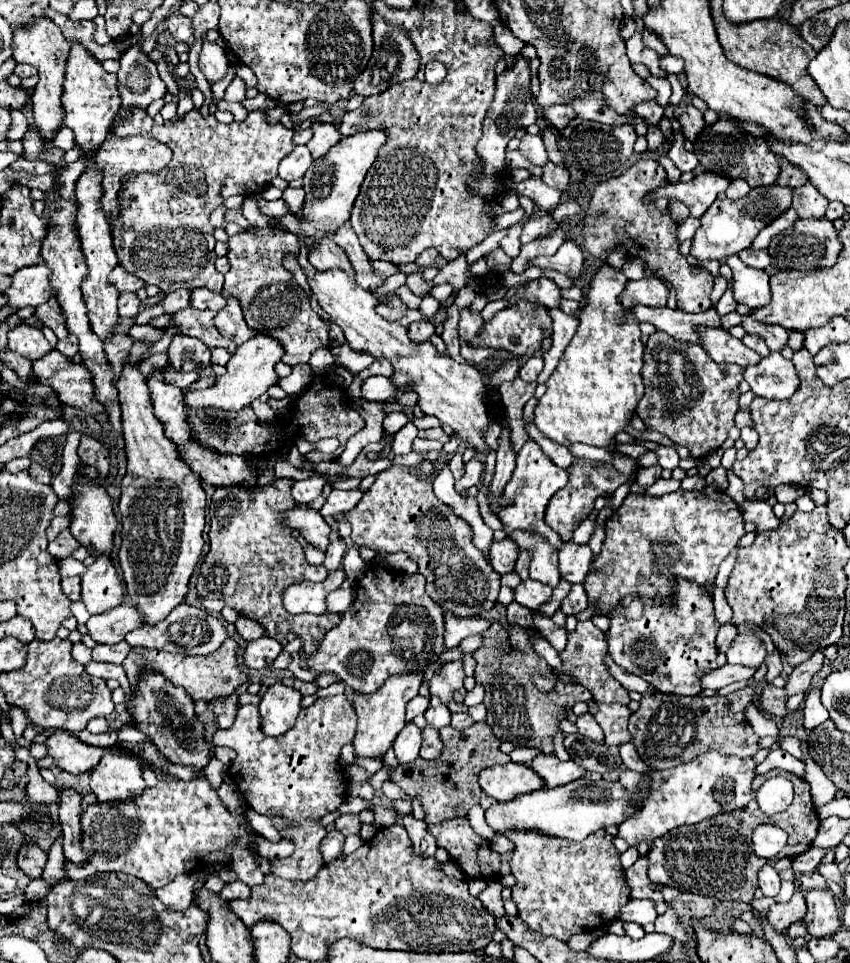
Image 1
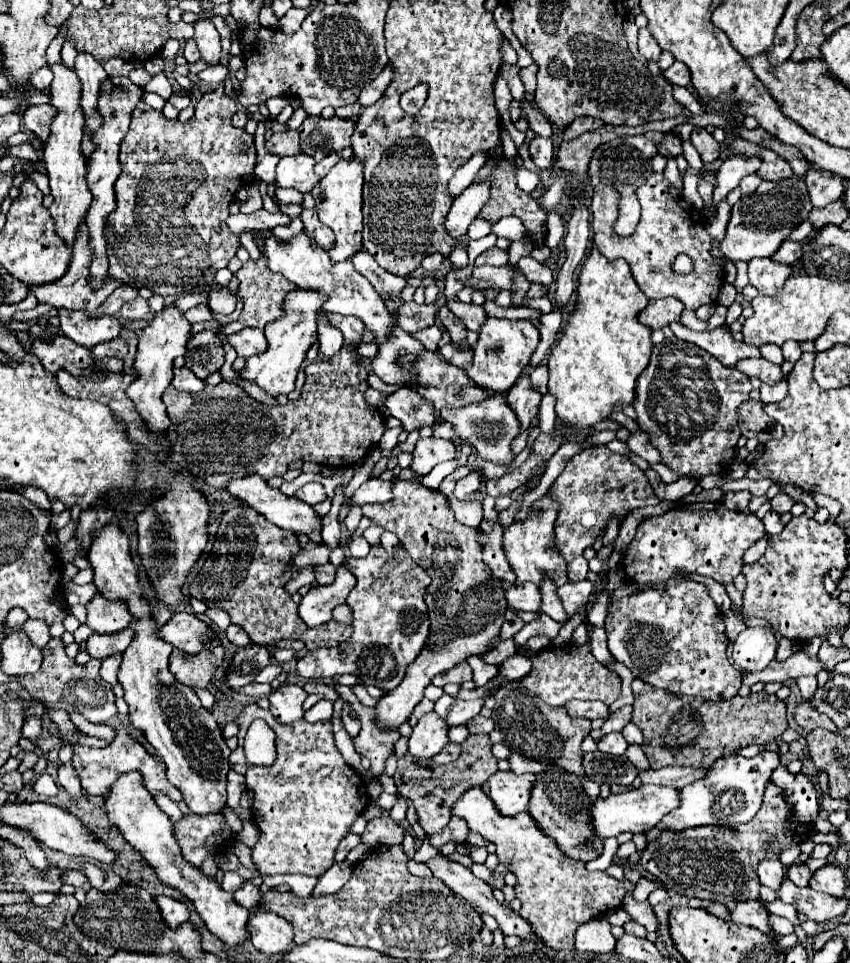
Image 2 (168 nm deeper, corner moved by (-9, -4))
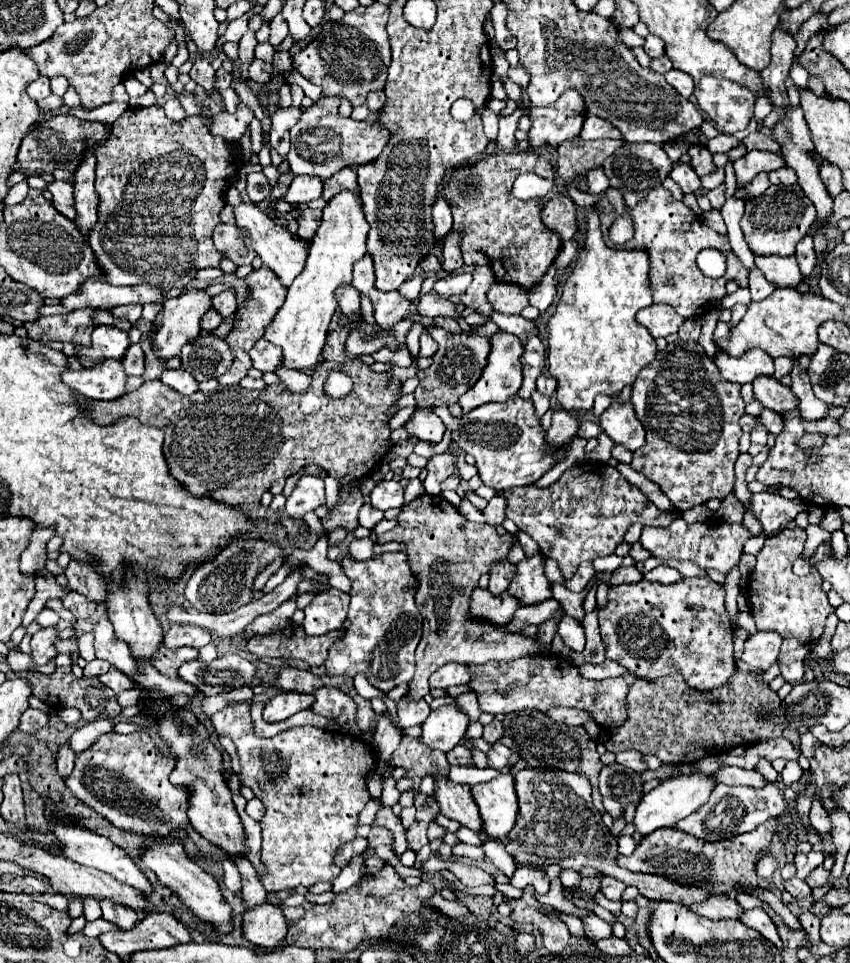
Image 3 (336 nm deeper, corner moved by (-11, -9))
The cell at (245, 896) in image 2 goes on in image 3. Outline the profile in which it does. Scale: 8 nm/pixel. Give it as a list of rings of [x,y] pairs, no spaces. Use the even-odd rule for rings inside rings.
[[[236,859],[234,861],[240,875],[242,875],[242,897],[244,897],[244,903],[248,907],[256,907],[256,905],[262,905],[266,903],[266,889],[260,881],[260,877],[256,875],[252,863],[248,859]]]

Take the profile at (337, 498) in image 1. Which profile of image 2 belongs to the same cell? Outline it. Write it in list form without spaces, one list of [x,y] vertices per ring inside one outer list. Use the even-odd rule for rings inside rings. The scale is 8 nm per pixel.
[[[370,478],[354,492],[354,496],[350,498],[350,506],[364,506],[370,502],[388,502],[388,500],[392,500],[390,488],[392,488],[392,482],[384,482],[380,478]]]

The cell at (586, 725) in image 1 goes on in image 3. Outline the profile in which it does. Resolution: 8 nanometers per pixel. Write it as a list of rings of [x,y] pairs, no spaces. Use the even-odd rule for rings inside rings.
[[[630,749],[630,751],[622,751],[622,753],[616,753],[616,761],[618,761],[620,765],[632,769],[634,773],[644,773],[644,771],[648,771],[648,765],[644,763],[642,753],[632,751],[632,749]]]

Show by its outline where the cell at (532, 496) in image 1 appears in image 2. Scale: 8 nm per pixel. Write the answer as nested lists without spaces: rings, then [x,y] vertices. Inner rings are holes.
[[[546,492],[538,500],[532,502],[526,520],[514,520],[510,526],[504,528],[504,550],[508,556],[508,562],[516,574],[516,584],[534,582],[540,586],[544,574],[548,574],[558,586],[568,582],[566,576],[566,560],[564,556],[554,548],[554,520],[558,514],[558,500]]]

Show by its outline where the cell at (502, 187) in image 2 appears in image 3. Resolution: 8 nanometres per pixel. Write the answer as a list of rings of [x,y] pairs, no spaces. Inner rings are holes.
[[[532,150],[494,153],[448,173],[444,177],[442,197],[452,209],[452,231],[462,233],[460,249],[484,253],[490,259],[496,281],[532,289],[554,263],[562,239],[540,221],[540,199],[520,201],[512,195],[512,183],[520,173],[535,173],[544,179],[554,179],[552,163]]]

